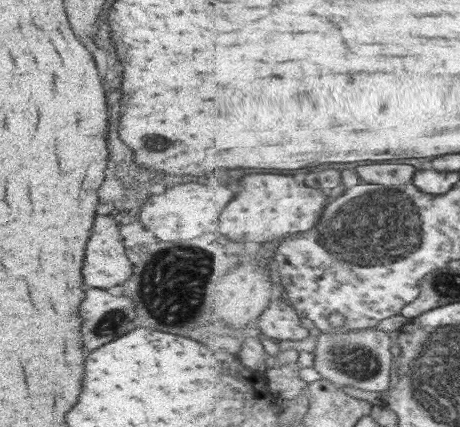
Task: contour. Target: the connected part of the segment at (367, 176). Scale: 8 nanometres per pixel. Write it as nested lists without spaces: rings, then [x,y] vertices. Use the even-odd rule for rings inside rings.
[[[375,164],[357,166],[357,175],[365,183],[398,187],[414,182],[414,176],[419,171],[409,164]]]

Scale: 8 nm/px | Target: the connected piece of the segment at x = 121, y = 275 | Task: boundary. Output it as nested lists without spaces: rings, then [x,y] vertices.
[[[117,215],[94,216],[93,226],[89,231],[89,240],[85,246],[81,272],[83,272],[83,284],[87,288],[107,289],[112,286],[121,285],[131,277],[132,265],[125,257],[125,248],[118,231],[119,221]]]

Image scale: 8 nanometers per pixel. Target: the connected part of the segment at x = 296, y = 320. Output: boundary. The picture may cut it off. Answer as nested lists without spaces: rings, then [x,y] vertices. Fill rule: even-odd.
[[[276,295],[256,321],[254,330],[277,342],[305,340],[313,332],[301,326],[301,319],[288,298]]]

